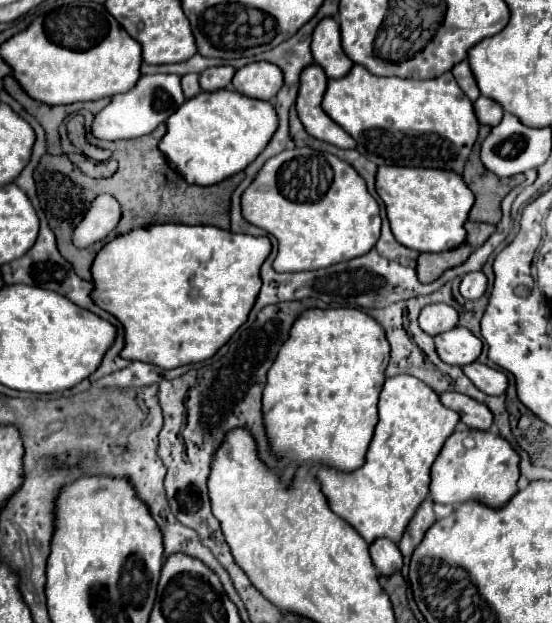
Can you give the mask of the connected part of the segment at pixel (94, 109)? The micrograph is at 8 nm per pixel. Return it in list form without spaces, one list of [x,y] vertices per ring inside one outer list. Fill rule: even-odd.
[[[13,75],[5,77],[5,89],[25,107],[27,113],[31,113],[45,129],[47,133],[47,151],[51,155],[63,155],[61,151],[61,137],[59,137],[59,125],[63,123],[63,119],[71,113],[77,113],[81,109],[89,110],[96,115],[102,110],[109,102],[109,98],[104,98],[91,102],[80,102],[73,105],[45,105],[41,101],[31,99],[23,87],[19,85],[19,81]]]

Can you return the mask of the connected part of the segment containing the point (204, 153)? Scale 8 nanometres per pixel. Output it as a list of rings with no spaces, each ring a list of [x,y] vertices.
[[[229,89],[213,93],[205,91],[187,99],[181,109],[169,117],[167,133],[161,139],[159,149],[187,183],[215,185],[245,171],[245,167],[267,147],[277,127],[279,117],[269,101],[251,99]]]

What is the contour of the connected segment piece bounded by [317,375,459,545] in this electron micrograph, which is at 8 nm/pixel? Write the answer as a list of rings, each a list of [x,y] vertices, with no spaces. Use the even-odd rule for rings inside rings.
[[[411,375],[385,379],[379,395],[379,423],[363,469],[351,475],[325,467],[317,471],[331,511],[345,519],[369,545],[381,537],[399,543],[413,513],[429,495],[431,465],[457,423],[457,413],[441,405],[439,395],[423,381]]]

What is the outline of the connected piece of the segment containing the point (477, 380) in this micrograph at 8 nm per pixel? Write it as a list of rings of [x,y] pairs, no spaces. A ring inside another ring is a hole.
[[[475,361],[471,365],[465,365],[463,373],[485,395],[503,395],[505,389],[507,389],[507,375],[503,371],[487,367],[487,365],[479,363],[479,361]]]

